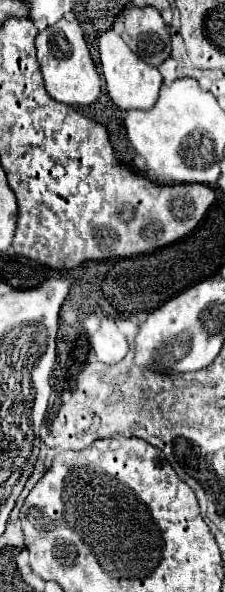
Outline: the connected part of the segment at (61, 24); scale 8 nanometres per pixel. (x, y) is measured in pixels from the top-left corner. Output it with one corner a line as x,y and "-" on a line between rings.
58,20
54,26
48,26
36,36
36,54
38,64
44,76
46,92
64,104
86,106
92,104
100,94
100,76
92,64
90,52
86,48
82,28
76,20

